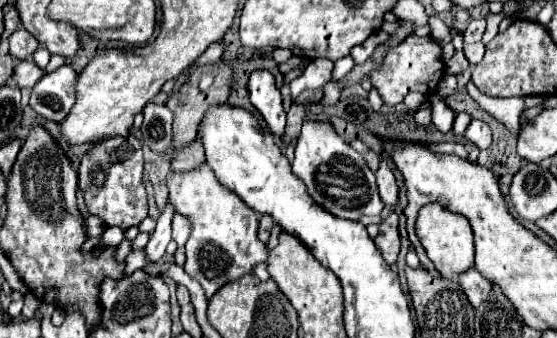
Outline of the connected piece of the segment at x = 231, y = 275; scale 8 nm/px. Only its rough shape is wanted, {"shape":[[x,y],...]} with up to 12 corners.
{"shape":[[207,162],[169,170],[183,268],[211,298],[267,260],[259,216]]}

